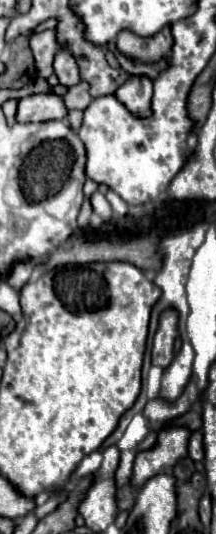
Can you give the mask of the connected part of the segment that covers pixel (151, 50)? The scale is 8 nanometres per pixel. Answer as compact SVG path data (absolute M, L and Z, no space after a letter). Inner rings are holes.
M171 25L163 27L153 37L139 37L139 35L133 35L133 31L121 31L115 43L117 43L117 49L127 57L133 57L139 61L157 61L171 51L171 45L173 45Z

